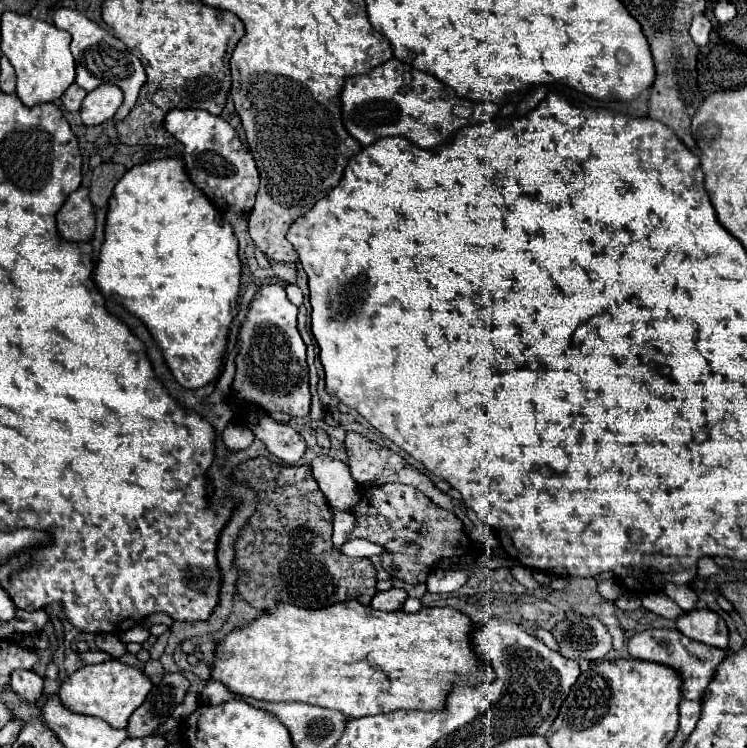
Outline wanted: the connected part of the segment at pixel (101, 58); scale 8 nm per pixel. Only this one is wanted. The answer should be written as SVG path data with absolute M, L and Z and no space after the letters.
M70 8L56 10L54 12L54 26L60 28L60 30L66 30L72 36L70 50L72 50L74 60L76 60L76 84L80 84L80 88L84 88L88 92L98 88L100 84L114 84L114 86L118 86L124 92L122 118L126 118L128 110L132 110L132 106L136 104L136 98L140 94L142 84L146 82L140 58L136 58L126 48L126 44L122 40L118 40L116 36L108 34L104 28L100 28L96 22L88 20L86 16L82 16L76 10L70 10Z

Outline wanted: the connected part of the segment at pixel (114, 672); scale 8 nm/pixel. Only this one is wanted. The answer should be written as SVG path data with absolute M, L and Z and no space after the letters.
M108 660L102 664L82 666L74 674L70 674L60 684L58 698L70 712L102 718L112 728L126 728L130 714L144 702L150 688L152 688L152 682L144 672L124 664L120 660Z

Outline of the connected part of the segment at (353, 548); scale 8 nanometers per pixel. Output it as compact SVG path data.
M355 538L348 540L342 547L341 551L352 557L372 557L374 555L382 555L386 553L386 550L377 544L368 542L361 538Z

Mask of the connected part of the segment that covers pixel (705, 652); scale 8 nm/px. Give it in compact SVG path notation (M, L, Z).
M654 628L654 630L646 630L646 632L632 636L632 640L628 642L628 652L636 660L656 662L656 664L664 664L664 666L674 668L682 678L682 696L686 700L702 700L702 694L716 672L716 666L726 656L726 652L720 648L704 646L702 642L686 638L678 630L668 630L668 628Z

